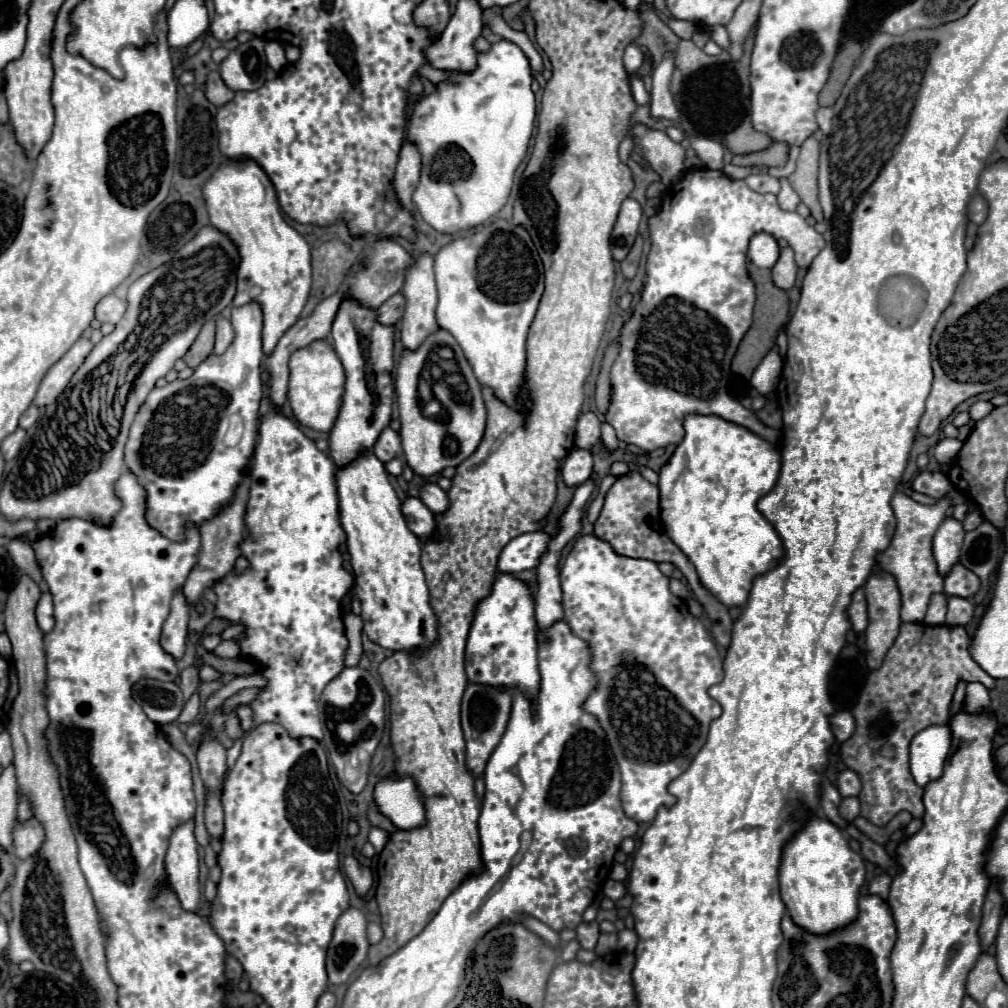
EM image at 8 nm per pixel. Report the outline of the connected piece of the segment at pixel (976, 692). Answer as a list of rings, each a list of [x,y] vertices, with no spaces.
[[[970,682],[966,688],[966,710],[968,712],[980,712],[990,706],[990,694],[988,688],[980,682]]]

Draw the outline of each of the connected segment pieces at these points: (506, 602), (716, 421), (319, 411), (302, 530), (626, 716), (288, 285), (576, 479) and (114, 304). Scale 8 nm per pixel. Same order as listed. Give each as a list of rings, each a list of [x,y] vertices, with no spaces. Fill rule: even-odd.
[[[496,574],[492,592],[476,606],[476,616],[470,626],[466,642],[468,682],[504,686],[508,690],[520,688],[528,696],[534,696],[540,684],[536,654],[536,618],[530,590],[512,574]]]
[[[688,414],[682,426],[682,442],[660,470],[664,530],[694,564],[704,588],[724,606],[744,606],[754,576],[782,558],[778,532],[756,510],[756,502],[778,480],[780,452],[748,428],[714,414]]]
[[[330,338],[316,340],[316,342],[308,344],[304,350],[294,352],[294,356],[290,358],[288,400],[290,400],[296,420],[312,430],[330,432],[336,424],[336,418],[338,418],[338,412],[342,406],[344,382],[346,382],[346,374],[344,374],[342,362],[338,360],[338,356],[334,352]]]
[[[262,368],[262,404],[260,404],[260,436],[258,436],[258,444],[256,444],[256,452],[252,458],[252,470],[250,470],[250,500],[248,500],[248,508],[246,508],[246,530],[248,530],[248,538],[244,538],[242,542],[242,554],[248,558],[250,568],[242,574],[234,574],[230,572],[230,576],[226,576],[226,580],[220,580],[214,586],[214,592],[218,596],[216,602],[216,616],[226,618],[230,624],[244,624],[246,626],[246,634],[238,640],[242,646],[242,656],[248,656],[250,660],[254,660],[256,664],[260,664],[262,674],[268,680],[268,686],[260,692],[260,696],[250,704],[254,708],[254,726],[262,724],[262,722],[278,722],[282,724],[290,736],[294,738],[302,738],[302,736],[310,736],[316,740],[322,740],[322,724],[318,718],[318,698],[324,690],[324,686],[338,676],[338,672],[344,668],[344,652],[348,648],[348,640],[344,636],[344,624],[342,624],[342,616],[340,616],[340,600],[346,596],[346,592],[352,588],[352,574],[346,572],[342,568],[342,556],[338,554],[338,546],[346,540],[346,534],[340,526],[340,518],[338,518],[338,492],[336,492],[336,466],[332,462],[332,458],[324,452],[320,452],[316,448],[316,444],[302,434],[302,430],[296,426],[294,420],[286,418],[278,406],[272,402],[270,398],[270,372],[266,368]]]
[[[580,536],[576,540],[574,548],[570,550],[570,554],[566,556],[566,560],[562,564],[560,582],[562,582],[562,594],[564,594],[564,600],[562,600],[564,618],[570,624],[572,632],[576,636],[584,638],[590,644],[590,650],[592,650],[592,656],[594,656],[592,670],[596,672],[600,684],[590,694],[584,708],[590,714],[594,714],[598,718],[598,722],[602,724],[602,728],[604,728],[604,732],[608,736],[610,748],[612,748],[612,752],[614,752],[614,756],[618,760],[618,766],[620,766],[620,772],[622,772],[622,792],[620,792],[622,808],[624,808],[626,816],[636,820],[636,822],[652,822],[660,806],[672,806],[676,802],[676,798],[672,794],[668,794],[668,784],[676,776],[680,776],[684,772],[684,768],[692,762],[692,758],[698,754],[698,750],[706,742],[710,722],[714,718],[718,718],[720,712],[722,712],[720,704],[708,696],[708,688],[722,680],[722,656],[720,656],[720,650],[716,648],[712,636],[706,632],[702,622],[698,618],[694,618],[688,612],[688,606],[668,590],[668,578],[658,570],[658,564],[654,564],[650,560],[630,560],[630,558],[624,558],[624,556],[614,556],[614,550],[610,548],[610,544],[598,540],[596,536]]]
[[[226,160],[218,172],[206,182],[204,200],[210,224],[226,234],[238,248],[240,264],[236,270],[236,296],[232,306],[256,302],[262,308],[262,352],[274,352],[284,332],[298,320],[308,292],[310,292],[310,246],[306,240],[284,220],[276,192],[262,168],[252,162]]]
[[[572,450],[562,464],[562,480],[566,486],[578,486],[592,474],[592,454],[588,450]]]
[[[108,294],[106,298],[102,298],[98,302],[98,306],[96,306],[96,318],[100,322],[112,322],[112,324],[116,324],[122,318],[124,312],[126,312],[126,302],[120,300],[120,298],[116,298],[114,294]]]

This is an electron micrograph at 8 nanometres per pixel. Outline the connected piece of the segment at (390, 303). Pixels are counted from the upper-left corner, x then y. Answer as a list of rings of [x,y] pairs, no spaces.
[[[402,292],[394,294],[392,298],[388,298],[380,308],[378,308],[378,322],[382,324],[396,324],[402,314],[404,314],[404,306],[406,306],[406,298]]]

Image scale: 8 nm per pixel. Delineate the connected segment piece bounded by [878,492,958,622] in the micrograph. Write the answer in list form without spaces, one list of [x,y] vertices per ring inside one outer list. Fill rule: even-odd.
[[[896,492],[892,498],[892,510],[896,514],[898,526],[890,546],[878,556],[878,564],[882,570],[890,572],[898,582],[902,594],[902,614],[900,614],[902,622],[922,622],[932,594],[942,592],[944,578],[936,572],[936,564],[932,556],[932,536],[936,534],[938,526],[944,520],[946,510],[952,504],[958,504],[958,496],[944,496],[934,506],[918,504],[912,498],[904,496],[902,492]]]

